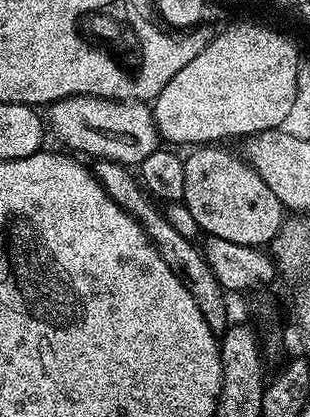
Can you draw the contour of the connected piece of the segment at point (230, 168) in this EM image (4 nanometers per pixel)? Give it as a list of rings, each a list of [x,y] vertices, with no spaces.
[[[198,146],[193,149],[191,156],[187,155],[184,159],[184,198],[181,203],[192,210],[192,218],[196,218],[199,229],[206,236],[224,238],[228,242],[236,242],[244,246],[269,245],[278,237],[278,232],[284,223],[284,209],[280,198],[268,190],[264,178],[252,165],[247,164],[241,155],[233,156],[230,152],[225,152],[222,146]]]

